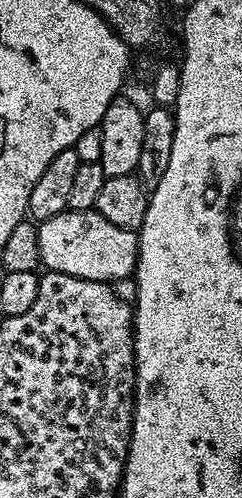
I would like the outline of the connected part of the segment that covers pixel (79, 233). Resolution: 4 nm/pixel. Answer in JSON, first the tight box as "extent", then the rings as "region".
{"extent":[38,210,139,282],"region":[[[70,210],[38,225],[41,246],[40,265],[48,272],[60,272],[86,280],[116,282],[130,277],[139,257],[139,237],[130,228],[122,228],[94,210]]]}

